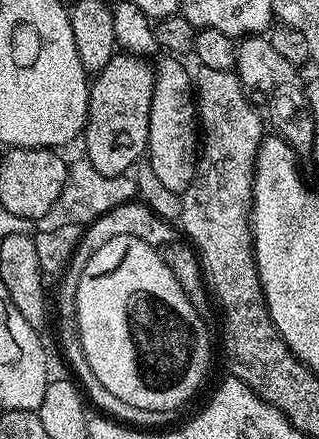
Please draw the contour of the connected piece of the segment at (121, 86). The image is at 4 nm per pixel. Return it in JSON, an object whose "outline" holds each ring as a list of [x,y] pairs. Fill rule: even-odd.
{"outline":[[[115,54],[111,62],[107,62],[107,66],[103,66],[103,70],[92,77],[89,113],[83,133],[83,156],[93,163],[99,174],[126,175],[146,155],[155,71],[154,65],[148,62],[140,55]]]}

